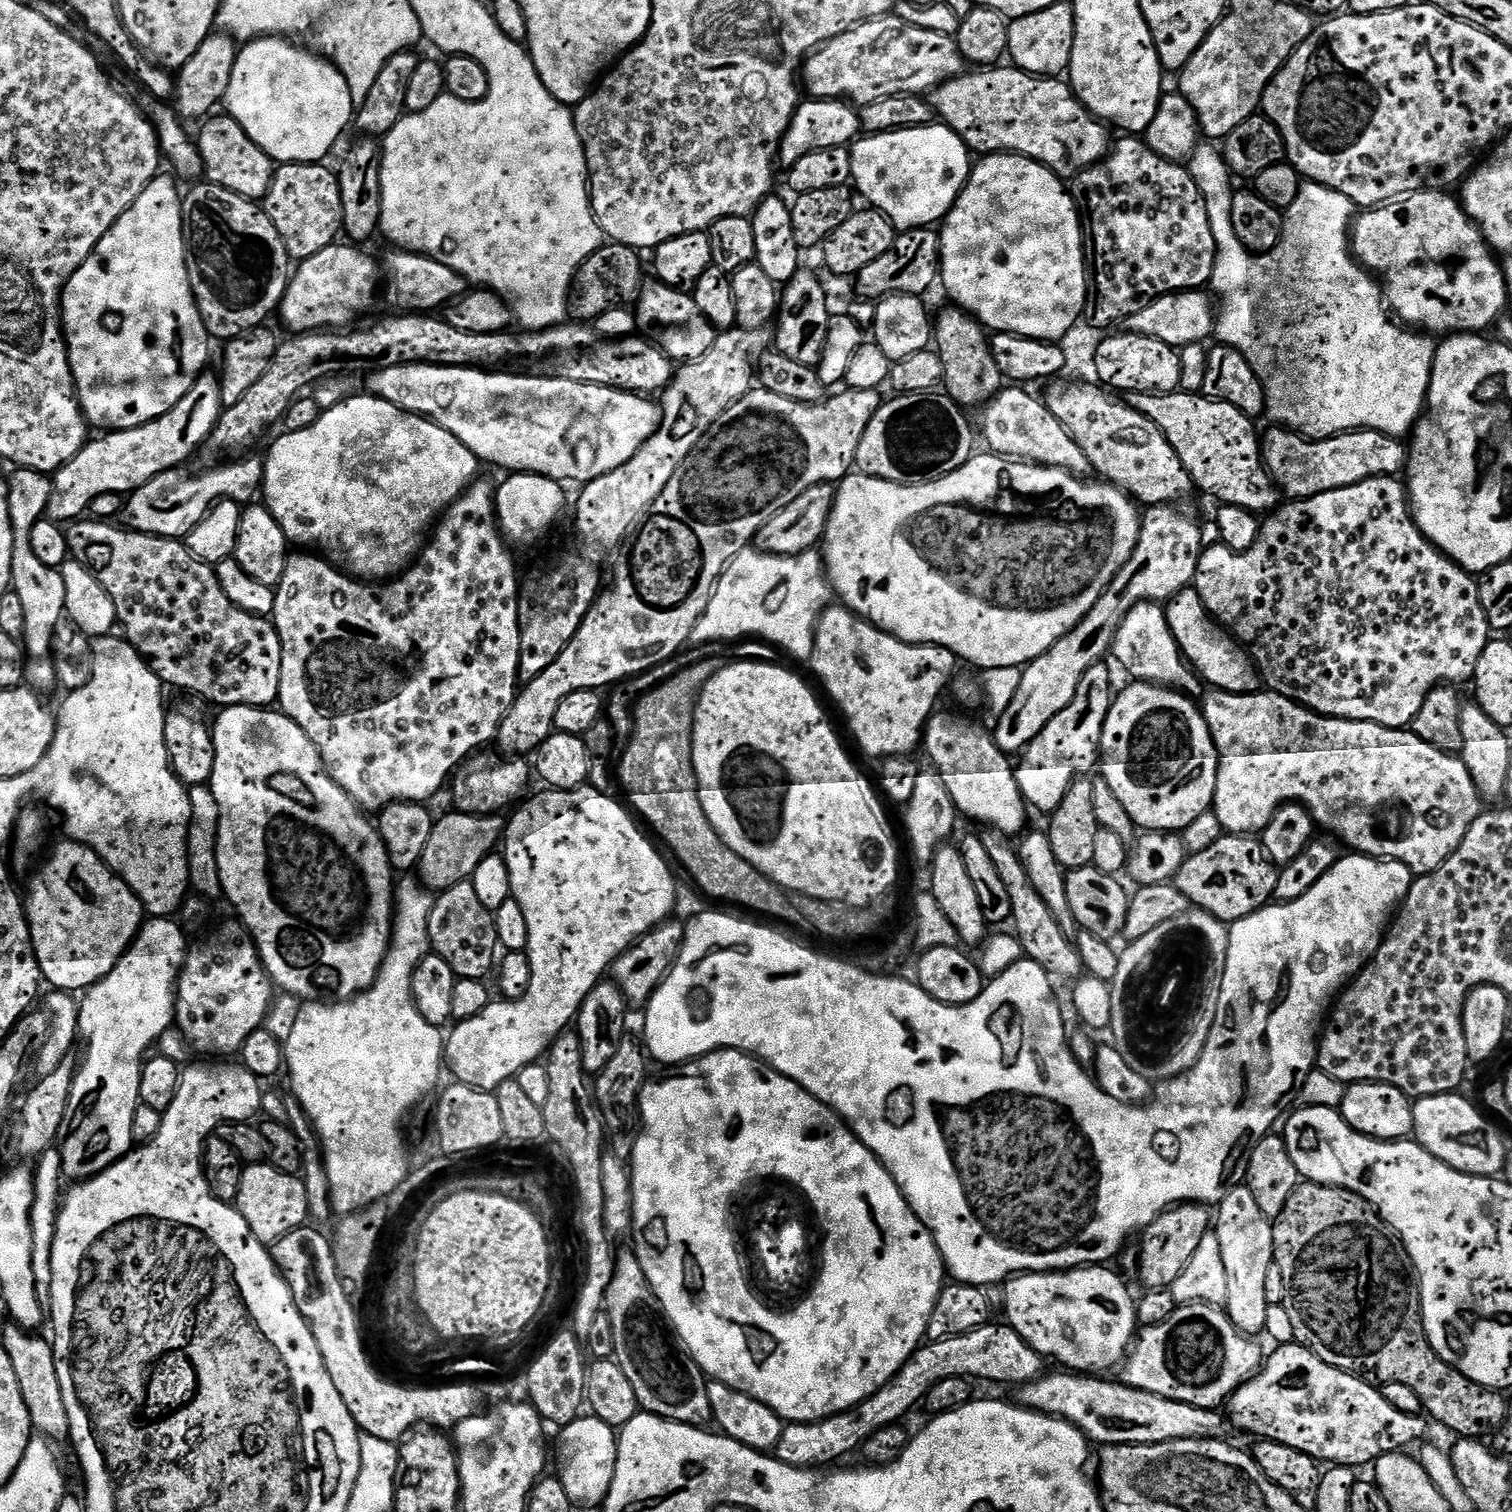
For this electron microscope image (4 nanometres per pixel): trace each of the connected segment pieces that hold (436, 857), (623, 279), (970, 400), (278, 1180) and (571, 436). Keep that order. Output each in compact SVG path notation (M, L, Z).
M449 811L449 816L444 816L435 821L430 834L430 842L426 842L426 850L422 850L422 858L418 865L418 876L425 888L439 894L450 890L450 886L458 886L463 880L471 880L474 870L478 870L478 862L486 858L493 851L492 848L501 843L506 827L505 821L499 815L471 816L465 812Z
M605 243L576 271L572 289L568 292L568 314L576 322L594 322L598 314L620 305L635 305L640 289L646 283L644 268L640 265L641 253L625 244Z
M947 306L934 320L934 351L942 358L943 391L965 410L979 409L994 399L1006 381L994 354L989 333L983 324L959 306Z
M270 1162L245 1167L234 1207L242 1214L242 1218L246 1218L246 1226L250 1226L254 1238L266 1246L275 1244L278 1238L290 1234L290 1230L305 1227L309 1219L303 1179L291 1172L278 1170Z
M403 364L378 368L367 377L371 395L398 406L403 412L425 416L442 426L474 453L477 461L509 468L509 473L532 472L551 480L577 480L583 486L610 470L618 470L660 429L660 406L655 399L586 382L570 382L553 376L513 374L508 370L447 368L437 364Z

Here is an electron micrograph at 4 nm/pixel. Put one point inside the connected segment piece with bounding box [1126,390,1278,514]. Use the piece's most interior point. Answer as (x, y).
(1218, 445)

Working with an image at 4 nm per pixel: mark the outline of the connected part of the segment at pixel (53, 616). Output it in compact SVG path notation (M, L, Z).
M22 468L13 471L8 480L8 509L10 522L14 534L14 554L12 555L12 583L11 591L18 594L26 613L26 630L22 641L27 655L31 657L28 662L27 683L33 689L56 688L58 681L56 665L47 656L52 652L52 639L56 636L56 627L60 619L65 619L66 613L66 582L62 582L59 568L46 566L34 554L30 546L30 530L34 530L34 522L38 522L48 511L48 499L52 493L52 481L43 472L35 472L32 468Z

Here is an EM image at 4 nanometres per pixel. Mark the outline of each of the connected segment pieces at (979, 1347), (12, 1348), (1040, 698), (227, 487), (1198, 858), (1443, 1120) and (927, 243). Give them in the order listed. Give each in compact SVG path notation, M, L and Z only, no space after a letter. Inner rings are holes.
M989 1322L978 1330L970 1330L970 1334L958 1334L958 1338L925 1342L900 1367L898 1374L886 1382L886 1386L870 1394L870 1398L866 1398L858 1407L827 1416L824 1420L785 1423L784 1433L782 1438L778 1438L774 1455L786 1466L809 1470L827 1469L832 1466L827 1464L851 1452L859 1453L870 1434L878 1434L878 1430L886 1430L886 1426L901 1423L905 1419L903 1416L915 1404L917 1407L923 1401L924 1393L930 1390L930 1386L942 1382L942 1378L967 1376L973 1382L989 1380L992 1384L1019 1386L1045 1375L1044 1364L1045 1357L1039 1356L1007 1322Z
M10 1322L2 1330L2 1346L10 1354L10 1363L18 1378L18 1390L22 1390L22 1402L30 1414L33 1429L49 1441L69 1439L70 1418L66 1414L66 1402L62 1399L62 1386L58 1386L58 1366L54 1362L54 1350L47 1339L33 1334L29 1329Z
M1154 504L1143 509L1138 540L1126 566L1118 570L1110 586L1102 590L1098 602L1090 606L1090 612L1072 630L1058 638L1046 654L1023 665L1022 682L1018 682L1018 691L1014 693L1010 706L995 717L994 739L1004 753L1023 753L1028 744L1046 730L1046 722L1070 706L1074 690L1078 690L1078 682L1082 682L1082 674L1111 653L1122 618L1138 602L1167 602L1195 581L1200 553L1204 551L1206 541L1200 533L1199 522L1178 509L1170 504Z
M251 456L229 463L232 464L229 468L212 468L209 472L200 472L185 480L176 480L175 471L163 472L127 497L122 513L123 523L133 532L183 541L219 500L233 500L241 506L247 506L261 495L264 460Z
M1225 834L1214 842L1214 846L1191 853L1178 870L1174 883L1182 894L1186 894L1193 909L1208 912L1231 926L1258 909L1268 907L1275 897L1279 877L1277 865L1272 863L1263 843L1255 835Z
M1447 1092L1419 1097L1412 1105L1414 1139L1430 1154L1434 1154L1434 1158L1446 1162L1446 1166L1454 1170L1471 1176L1499 1177L1504 1171L1504 1140L1499 1130L1491 1124L1493 1121L1479 1107L1476 1109L1466 1097L1460 1095Z
M929 226L926 228L910 228L904 231L901 231L899 235L897 235L896 241L894 242L894 246L890 246L890 250L886 250L886 254L882 254L882 258L878 258L874 262L870 262L870 266L866 266L861 270L858 275L854 278L854 284L856 284L856 288L861 297L865 300L874 300L881 301L886 296L919 296L923 297L925 295L924 291L927 290L928 287L931 286L932 283L937 283L938 273L940 271L940 233L937 231L935 227Z

